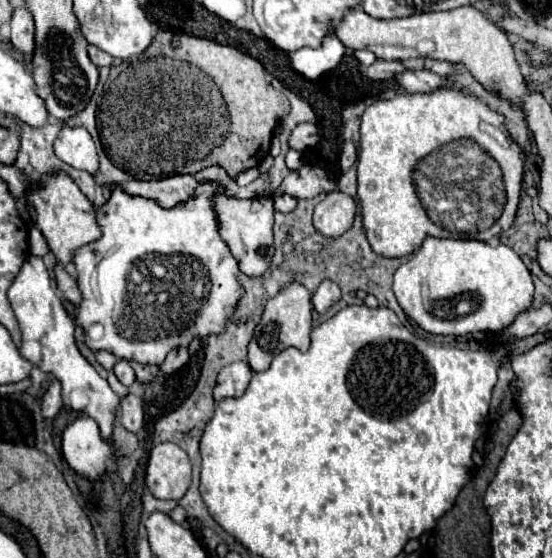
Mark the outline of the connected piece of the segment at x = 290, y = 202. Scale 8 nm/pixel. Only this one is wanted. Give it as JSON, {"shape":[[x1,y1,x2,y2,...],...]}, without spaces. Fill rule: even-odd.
{"shape":[[281,196,281,198,275,198,275,208,277,208,277,212,283,212,283,214,287,214,287,212,293,212,295,210,295,206,297,206,297,198,293,198,293,196]]}

